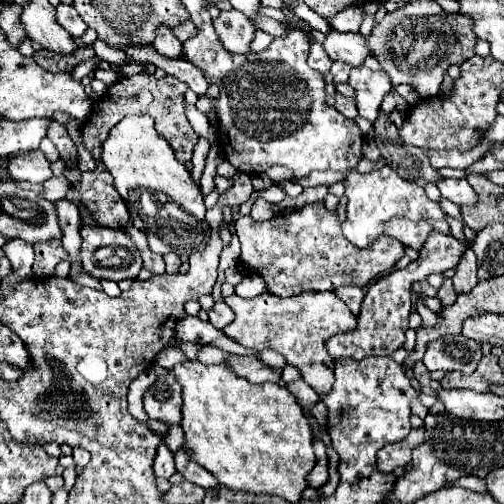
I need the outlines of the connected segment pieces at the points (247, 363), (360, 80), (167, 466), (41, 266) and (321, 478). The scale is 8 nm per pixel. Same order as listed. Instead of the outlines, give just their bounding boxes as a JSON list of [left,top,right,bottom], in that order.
[[227,355,281,383],[349,67,391,117],[153,443,177,479],[33,239,67,277],[307,449,329,487]]

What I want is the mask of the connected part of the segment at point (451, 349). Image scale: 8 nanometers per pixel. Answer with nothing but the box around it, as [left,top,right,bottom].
[423,335,481,373]

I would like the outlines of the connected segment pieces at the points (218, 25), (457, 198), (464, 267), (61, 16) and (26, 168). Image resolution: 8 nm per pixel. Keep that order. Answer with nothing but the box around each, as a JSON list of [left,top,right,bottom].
[[213,9,255,53],[437,179,477,207],[451,249,477,293],[57,5,87,37],[9,149,53,183]]

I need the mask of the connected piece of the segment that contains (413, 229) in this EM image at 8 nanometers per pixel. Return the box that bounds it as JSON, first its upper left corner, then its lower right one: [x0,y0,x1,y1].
[385,219,433,251]

